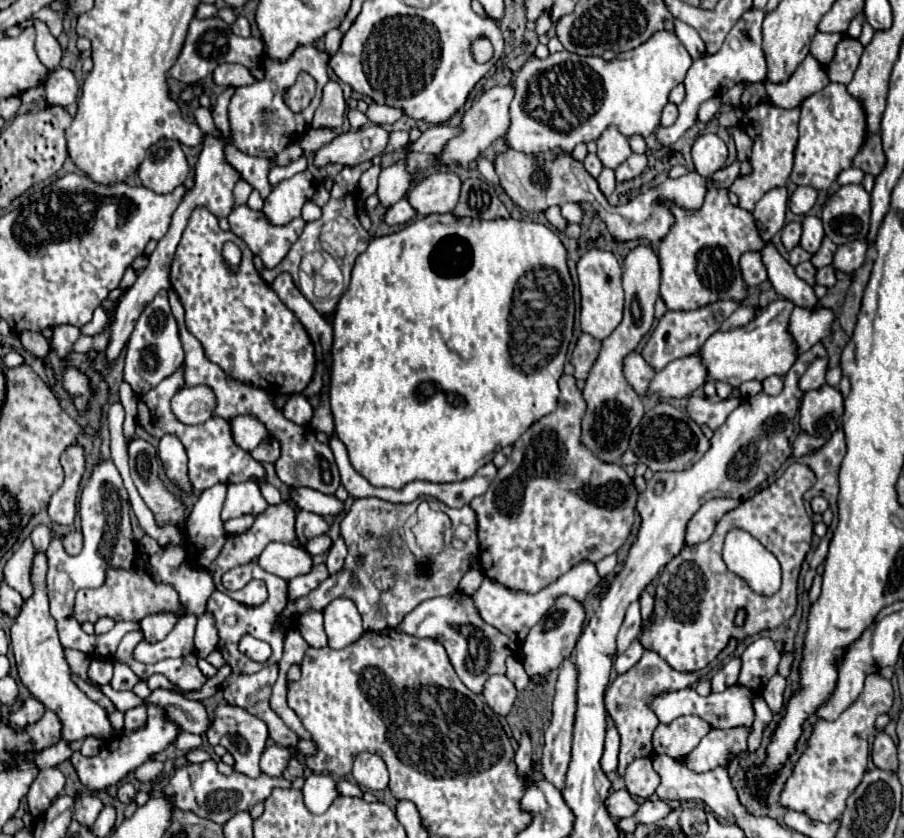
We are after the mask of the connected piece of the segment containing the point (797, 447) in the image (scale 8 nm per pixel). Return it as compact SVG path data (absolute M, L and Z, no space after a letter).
M801 432L801 434L795 438L795 442L793 442L793 456L795 456L795 458L805 456L805 454L809 454L811 450L817 450L819 446L823 446L823 442L825 442L825 440L821 440L819 436L809 436L809 434Z

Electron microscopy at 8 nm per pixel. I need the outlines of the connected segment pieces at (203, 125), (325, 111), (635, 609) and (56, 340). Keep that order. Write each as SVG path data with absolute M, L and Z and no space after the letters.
M197 108L197 110L195 110L195 118L197 118L199 128L201 128L205 134L217 134L217 130L215 130L215 126L213 126L211 112L209 112L207 108Z
M329 82L323 88L323 100L313 116L313 128L341 128L347 116L347 102L343 98L343 90L337 82Z
M633 602L627 610L627 616L625 616L625 622L619 630L619 636L617 636L617 652L625 652L625 648L641 634L641 628L643 628L643 622L641 622L641 604L639 602Z
M55 326L53 328L53 340L51 340L51 350L57 352L59 356L67 356L73 342L79 338L79 328L75 326Z

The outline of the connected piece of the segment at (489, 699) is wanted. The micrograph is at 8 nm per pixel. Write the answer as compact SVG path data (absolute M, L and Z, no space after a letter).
M491 676L483 690L485 704L499 716L507 716L517 698L517 688L507 676Z

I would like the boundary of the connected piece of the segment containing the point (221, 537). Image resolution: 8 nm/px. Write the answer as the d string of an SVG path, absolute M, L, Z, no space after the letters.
M215 484L213 488L203 490L185 522L187 542L193 556L197 558L197 564L203 568L207 568L221 554L221 548L229 538L219 516L225 500L225 490L225 484Z

